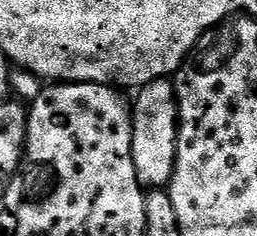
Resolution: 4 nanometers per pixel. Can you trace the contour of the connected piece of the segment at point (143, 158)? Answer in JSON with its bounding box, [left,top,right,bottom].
[131,80,176,188]

